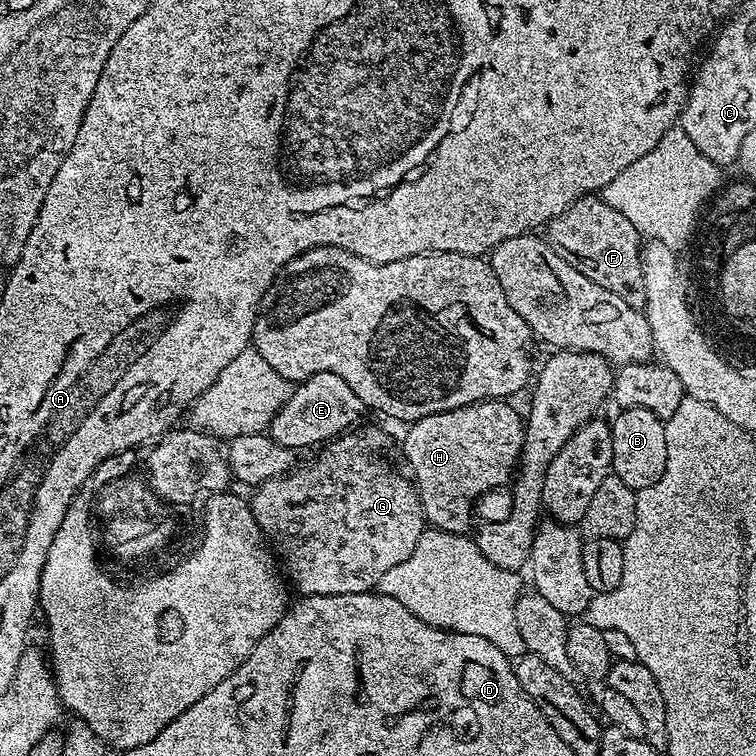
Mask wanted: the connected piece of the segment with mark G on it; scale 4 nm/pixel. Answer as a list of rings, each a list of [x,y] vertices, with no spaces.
[[[349,430],[327,441],[326,446],[319,449],[320,456],[309,464],[293,467],[292,476],[281,474],[268,480],[250,496],[250,507],[260,531],[282,561],[287,579],[296,583],[297,593],[333,596],[371,592],[386,570],[410,558],[418,538],[424,533],[426,517],[415,483],[407,475],[395,472],[391,462],[380,453],[384,440],[378,433],[360,431]]]

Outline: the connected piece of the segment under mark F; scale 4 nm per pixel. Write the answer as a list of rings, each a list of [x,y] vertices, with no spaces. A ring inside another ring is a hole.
[[[599,195],[579,197],[561,216],[555,218],[546,226],[546,239],[552,245],[552,249],[560,255],[574,270],[586,274],[590,282],[598,282],[606,290],[618,294],[628,304],[639,305],[644,298],[644,275],[642,274],[642,233],[639,228],[629,222],[618,210],[614,210]]]

